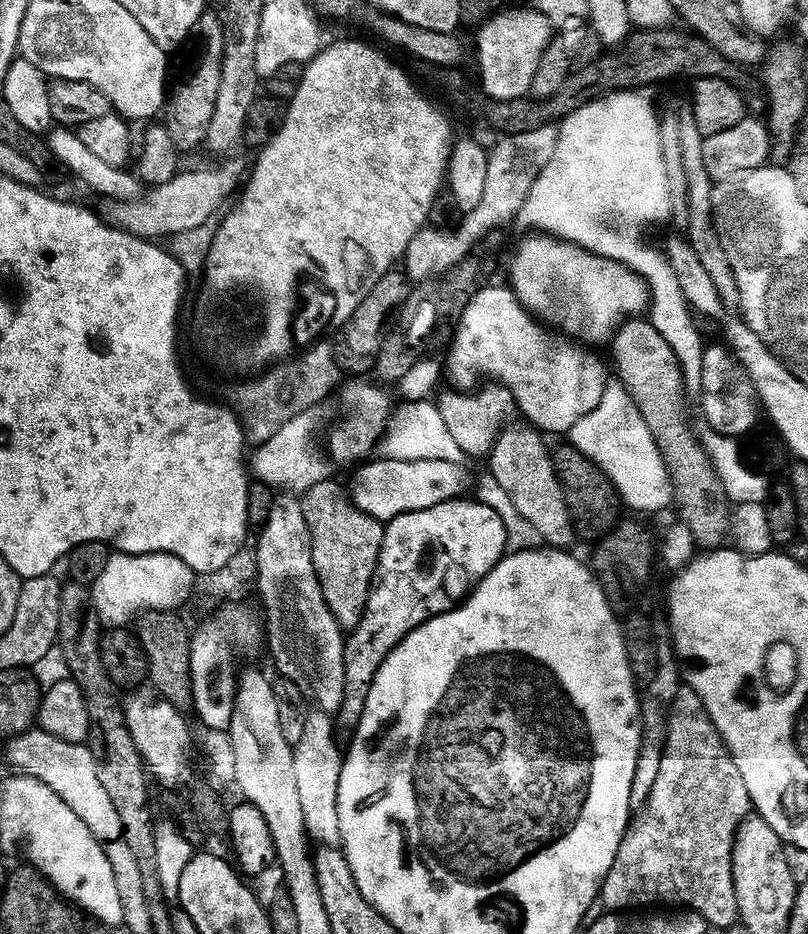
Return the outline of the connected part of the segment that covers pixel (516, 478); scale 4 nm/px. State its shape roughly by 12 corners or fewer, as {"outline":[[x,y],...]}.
{"outline":[[539,431],[501,436],[490,475],[545,545],[577,525]]}

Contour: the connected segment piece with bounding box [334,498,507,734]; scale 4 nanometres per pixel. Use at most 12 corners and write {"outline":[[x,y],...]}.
{"outline":[[461,498],[387,521],[344,645],[337,733],[384,660],[504,559],[506,526]]}

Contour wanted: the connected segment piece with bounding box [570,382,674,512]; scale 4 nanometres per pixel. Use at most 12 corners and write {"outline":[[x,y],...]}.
{"outline":[[609,383],[570,433],[636,512],[672,508],[672,480],[630,394]]}

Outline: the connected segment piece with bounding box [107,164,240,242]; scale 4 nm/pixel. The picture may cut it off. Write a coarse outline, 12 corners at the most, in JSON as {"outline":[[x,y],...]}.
{"outline":[[240,168],[181,171],[144,198],[114,200],[107,219],[149,242],[202,226]]}

